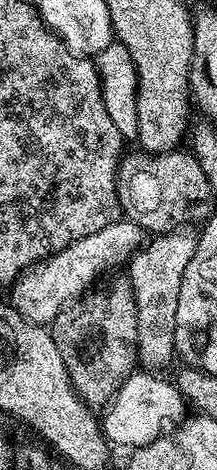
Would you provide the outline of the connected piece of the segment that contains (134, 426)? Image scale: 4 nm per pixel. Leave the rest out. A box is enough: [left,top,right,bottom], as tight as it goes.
[101,372,188,448]

